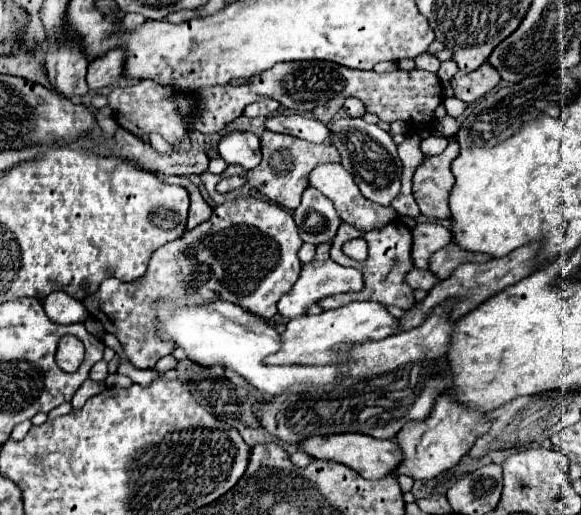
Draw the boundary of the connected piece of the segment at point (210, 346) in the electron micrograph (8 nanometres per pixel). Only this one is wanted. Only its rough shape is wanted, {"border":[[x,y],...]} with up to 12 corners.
{"border":[[157,301],[161,337],[199,365],[221,363],[267,397],[335,381],[337,365],[263,365],[269,321],[213,301]]}

